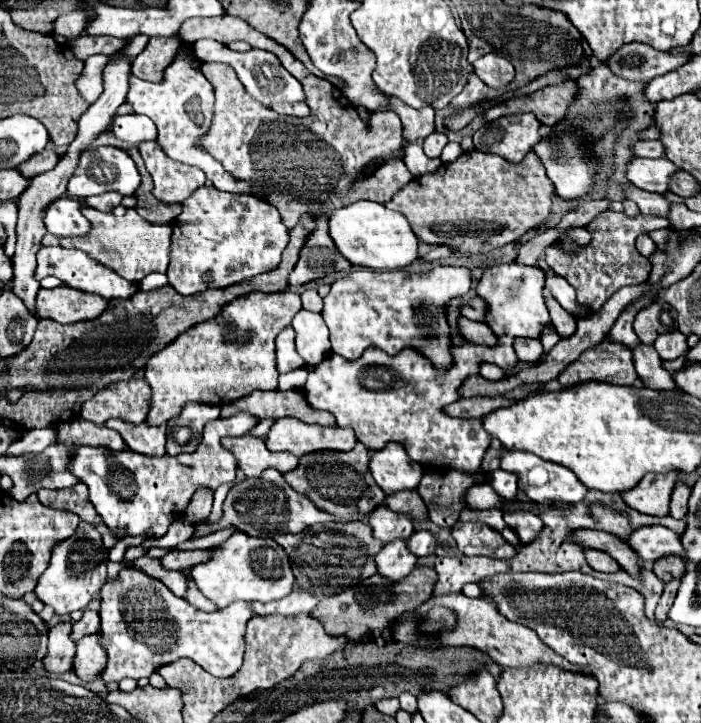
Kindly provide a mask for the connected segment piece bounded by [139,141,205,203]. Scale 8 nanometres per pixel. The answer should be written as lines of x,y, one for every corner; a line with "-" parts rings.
157,141
141,143
141,157
147,171
153,177
153,195
163,203
183,203
195,189
205,185
205,173
201,169
177,163
169,159

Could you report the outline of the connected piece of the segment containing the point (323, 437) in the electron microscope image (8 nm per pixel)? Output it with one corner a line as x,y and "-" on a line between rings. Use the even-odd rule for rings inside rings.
295,417
277,419
265,437
265,445
269,445
271,451
289,451
297,457
321,449
351,451
355,443
357,437
349,427
309,425

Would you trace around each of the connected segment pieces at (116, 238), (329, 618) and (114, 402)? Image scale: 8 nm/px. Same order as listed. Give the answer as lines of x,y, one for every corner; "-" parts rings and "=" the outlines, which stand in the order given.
83,207
85,217
89,217
93,229
87,237
55,237
47,233
43,237
45,247
67,247
67,249
81,249
91,259
99,261
101,265
113,269
123,279
131,283
139,283
149,273
165,273
169,265
169,241
171,229
169,225
155,225
145,221
135,209
127,209
123,217
115,217
113,213
101,213
91,207
=
425,565
415,567
413,573
409,573
409,577
393,583
387,581
387,577
375,573
373,577
367,577
359,587
351,587
337,595
321,597
319,605
313,609
311,615
323,623
329,635
345,635
353,641
359,641
361,637
371,637
371,633
385,629
393,621
393,617
401,615
403,611
411,611
423,605
433,595
435,583
437,583
435,567
=
143,379
119,381
97,393
81,407
81,417
95,425
105,425
107,419
143,423
149,411
149,385

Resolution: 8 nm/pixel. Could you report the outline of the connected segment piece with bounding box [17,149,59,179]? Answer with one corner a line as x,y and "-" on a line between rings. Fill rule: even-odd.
45,149
43,153
37,153
37,155
33,155
29,161
21,163
17,169
23,173
23,177
33,179
35,175
39,175
39,173
45,173
45,171
53,169
53,167
57,165
57,161
59,161
59,155
57,155
55,151

